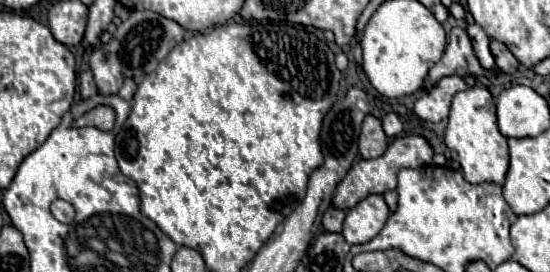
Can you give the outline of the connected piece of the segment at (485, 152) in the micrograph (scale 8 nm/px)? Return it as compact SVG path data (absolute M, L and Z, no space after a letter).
M474 86L454 94L450 106L450 118L444 134L446 146L452 152L452 160L460 162L464 178L468 182L494 182L502 184L508 170L508 144L496 124L496 104L486 86Z

